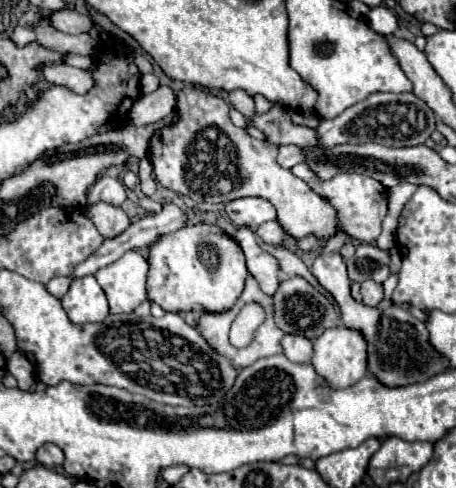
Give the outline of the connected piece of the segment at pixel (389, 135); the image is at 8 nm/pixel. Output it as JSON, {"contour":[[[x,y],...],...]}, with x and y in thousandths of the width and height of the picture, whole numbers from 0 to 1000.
{"contour":[[[825,189],[811,193],[803,205],[759,221],[746,238],[728,246],[706,246],[693,262],[702,279],[702,295],[715,303],[732,303],[737,295],[803,295],[803,291],[829,291],[842,299],[921,299],[930,295],[947,270],[956,266],[956,238],[947,221],[908,197],[904,189]]]}

